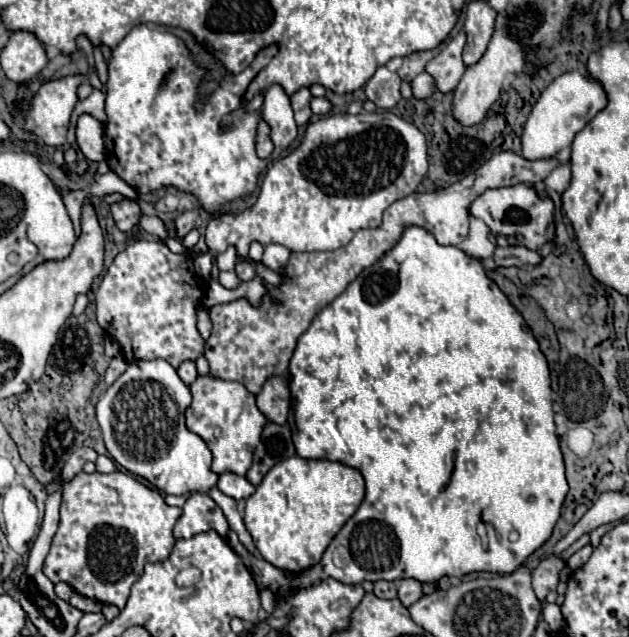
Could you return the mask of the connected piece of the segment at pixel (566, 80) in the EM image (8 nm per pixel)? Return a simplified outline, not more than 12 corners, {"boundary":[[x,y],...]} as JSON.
{"boundary":[[565,72],[523,130],[527,160],[549,158],[607,106],[599,80]]}

